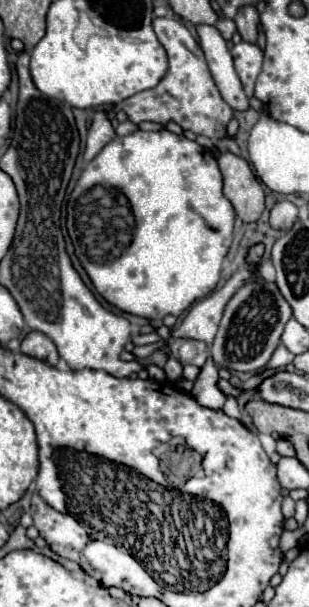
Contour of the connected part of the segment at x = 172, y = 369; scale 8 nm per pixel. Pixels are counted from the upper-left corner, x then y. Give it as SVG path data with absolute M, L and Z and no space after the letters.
M169 357L167 363L165 363L165 367L163 367L163 371L167 373L167 379L169 379L169 381L177 381L177 379L181 377L183 365L181 365L175 357Z

